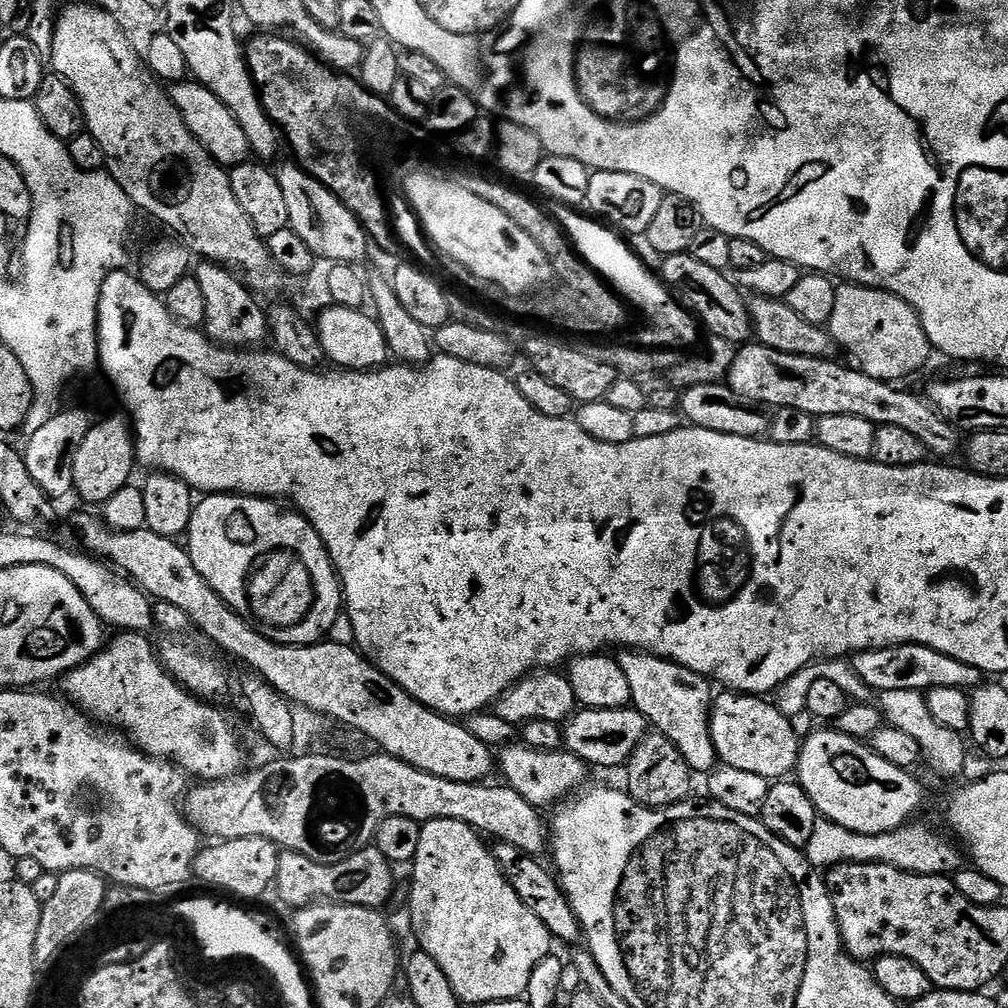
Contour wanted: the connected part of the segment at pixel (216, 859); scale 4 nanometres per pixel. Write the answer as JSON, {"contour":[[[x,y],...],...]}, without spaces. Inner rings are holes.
{"contour":[[[246,837],[217,843],[217,848],[201,847],[192,864],[193,877],[220,892],[229,892],[240,900],[256,900],[276,883],[281,849],[265,837]]]}

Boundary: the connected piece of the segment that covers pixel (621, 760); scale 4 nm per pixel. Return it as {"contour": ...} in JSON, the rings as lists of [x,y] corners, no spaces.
{"contour":[[[619,708],[618,710],[580,710],[567,721],[562,728],[562,744],[584,761],[585,764],[596,768],[616,768],[627,765],[634,750],[649,735],[648,719],[635,708]]]}

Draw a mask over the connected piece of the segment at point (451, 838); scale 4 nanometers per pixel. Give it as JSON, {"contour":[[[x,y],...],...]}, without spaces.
{"contour":[[[430,820],[421,827],[418,854],[410,865],[412,871],[412,897],[408,912],[412,915],[412,928],[416,931],[419,947],[442,970],[454,994],[465,1005],[483,1006],[486,1002],[519,1000],[528,991],[530,974],[534,966],[553,951],[554,937],[548,928],[534,918],[534,914],[514,894],[508,879],[492,857],[489,845],[481,839],[475,828],[457,820]]]}

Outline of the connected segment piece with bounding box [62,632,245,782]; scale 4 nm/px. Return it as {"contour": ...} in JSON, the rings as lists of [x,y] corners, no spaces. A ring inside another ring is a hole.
{"contour":[[[125,632],[117,637],[117,640],[109,639],[106,646],[91,660],[63,677],[63,695],[93,721],[105,720],[108,724],[117,724],[121,733],[128,732],[124,733],[127,739],[145,756],[152,756],[155,760],[167,760],[189,777],[197,776],[197,781],[226,780],[239,773],[245,767],[244,748],[240,745],[240,736],[236,733],[231,718],[222,709],[216,708],[220,706],[215,703],[202,702],[191,692],[185,692],[164,669],[157,649],[152,649],[147,635]]]}

